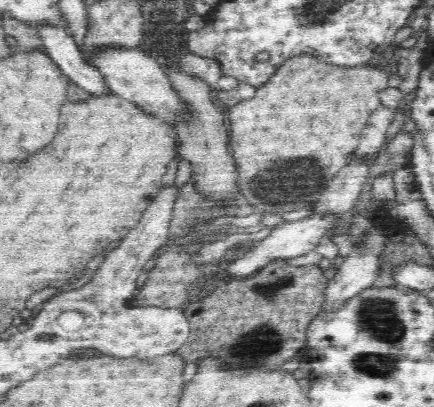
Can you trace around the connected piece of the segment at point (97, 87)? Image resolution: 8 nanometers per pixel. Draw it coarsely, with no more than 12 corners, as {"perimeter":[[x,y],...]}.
{"perimeter":[[37,24],[46,53],[71,82],[94,96],[112,94],[67,31]]}

